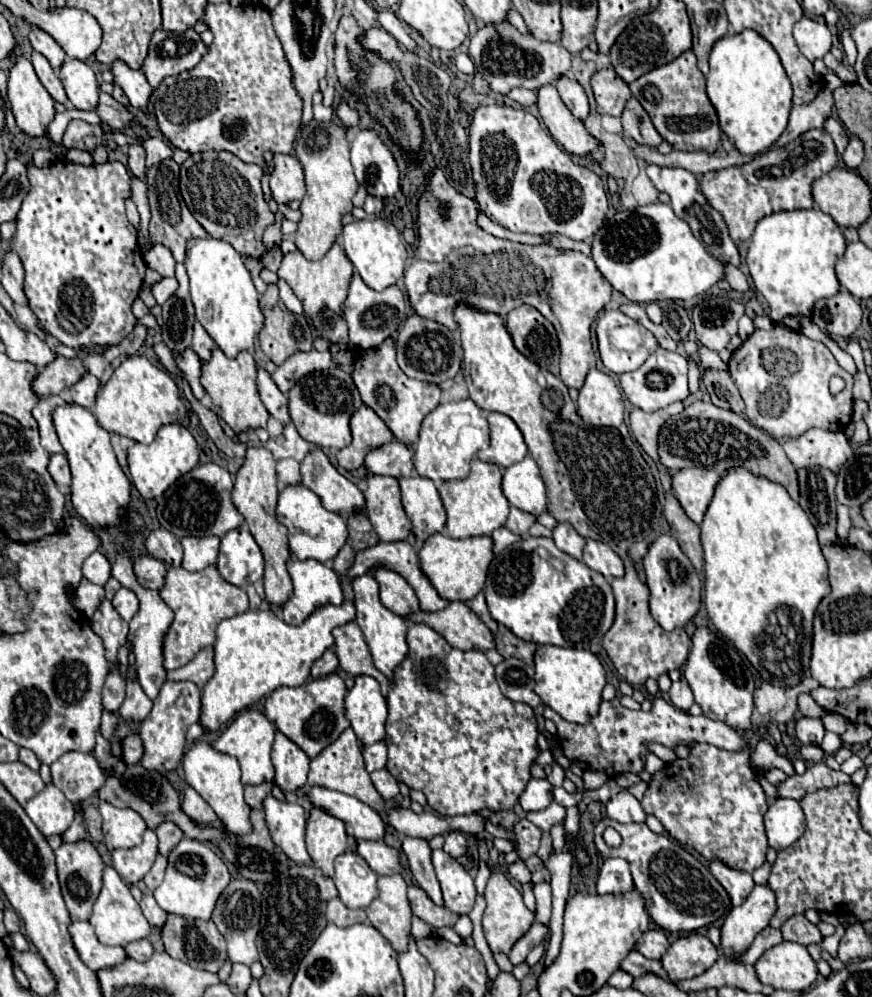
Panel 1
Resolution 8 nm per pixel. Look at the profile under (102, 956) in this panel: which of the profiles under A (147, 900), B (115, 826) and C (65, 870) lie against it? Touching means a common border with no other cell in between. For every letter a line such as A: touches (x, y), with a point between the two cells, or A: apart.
A: apart
B: apart
C: touches (81, 920)

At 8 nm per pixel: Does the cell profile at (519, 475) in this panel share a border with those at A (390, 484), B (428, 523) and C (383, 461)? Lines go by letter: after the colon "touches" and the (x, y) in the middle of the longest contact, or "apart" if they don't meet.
A: apart
B: apart
C: apart

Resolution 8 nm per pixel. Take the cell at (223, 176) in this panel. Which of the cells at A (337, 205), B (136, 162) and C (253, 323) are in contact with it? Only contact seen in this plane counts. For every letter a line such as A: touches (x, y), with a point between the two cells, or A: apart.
A: apart
B: apart
C: touches (228, 242)

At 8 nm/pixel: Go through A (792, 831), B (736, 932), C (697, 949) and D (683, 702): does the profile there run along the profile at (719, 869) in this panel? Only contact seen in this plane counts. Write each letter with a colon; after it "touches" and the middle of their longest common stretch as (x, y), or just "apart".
A: apart
B: touches (745, 898)
C: apart
D: apart

